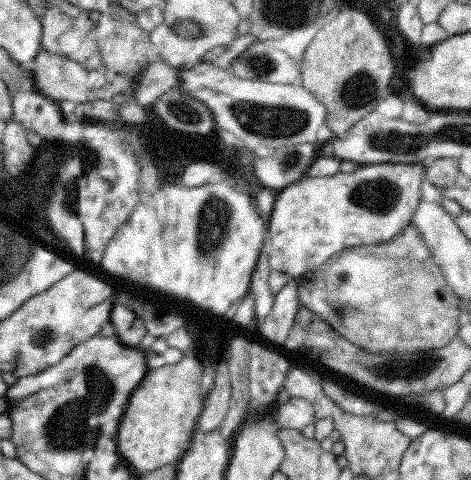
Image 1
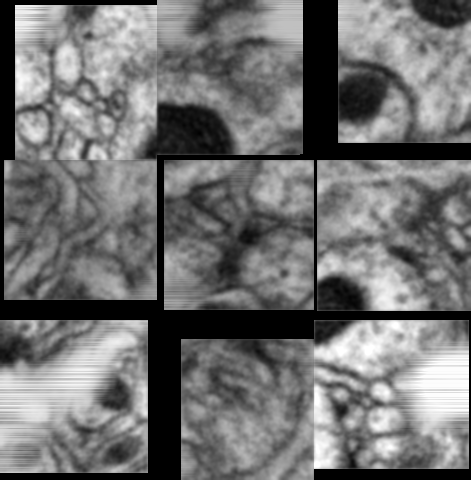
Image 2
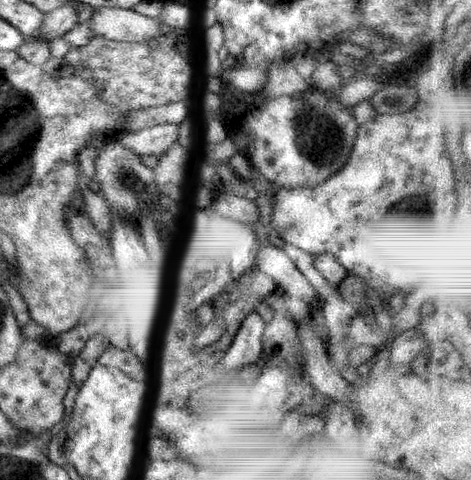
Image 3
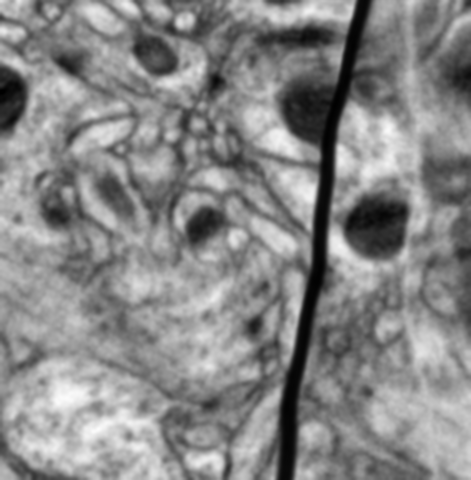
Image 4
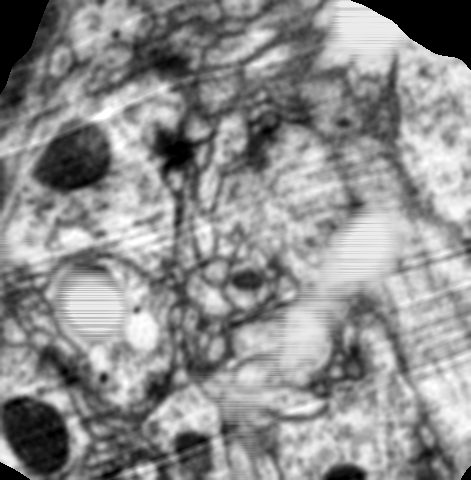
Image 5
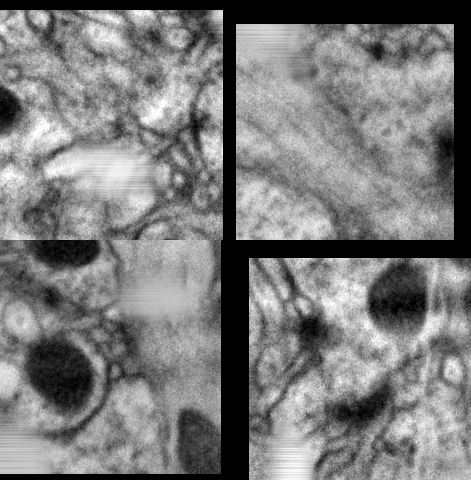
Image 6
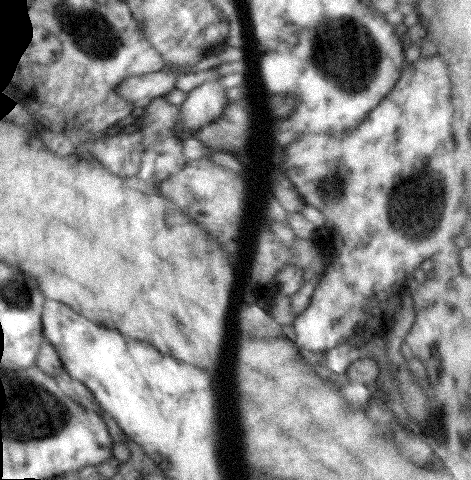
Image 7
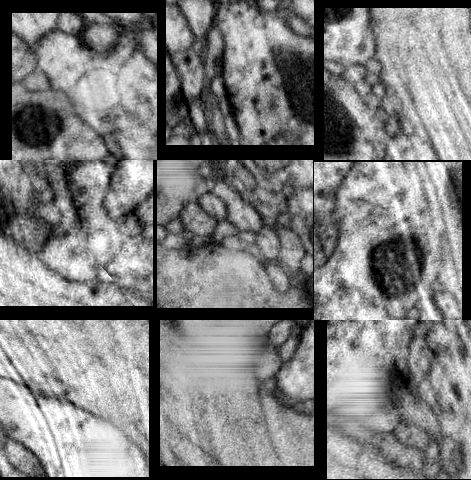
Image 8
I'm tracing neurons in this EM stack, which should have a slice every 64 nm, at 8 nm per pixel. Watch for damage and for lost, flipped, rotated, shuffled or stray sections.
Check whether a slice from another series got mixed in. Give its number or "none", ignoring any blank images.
1

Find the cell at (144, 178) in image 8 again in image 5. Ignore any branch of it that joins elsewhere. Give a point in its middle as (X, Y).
(250, 375)

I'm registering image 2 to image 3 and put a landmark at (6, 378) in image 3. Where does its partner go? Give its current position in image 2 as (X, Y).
(281, 289)

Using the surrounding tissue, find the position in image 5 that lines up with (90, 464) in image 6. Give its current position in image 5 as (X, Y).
(100, 217)

